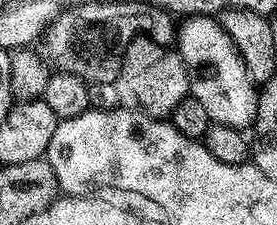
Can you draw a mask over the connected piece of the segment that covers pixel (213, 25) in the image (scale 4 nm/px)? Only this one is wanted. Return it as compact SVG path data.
M189 16L182 22L175 30L175 50L189 70L192 98L207 108L210 123L227 124L236 130L252 127L259 90L220 21L213 16Z

